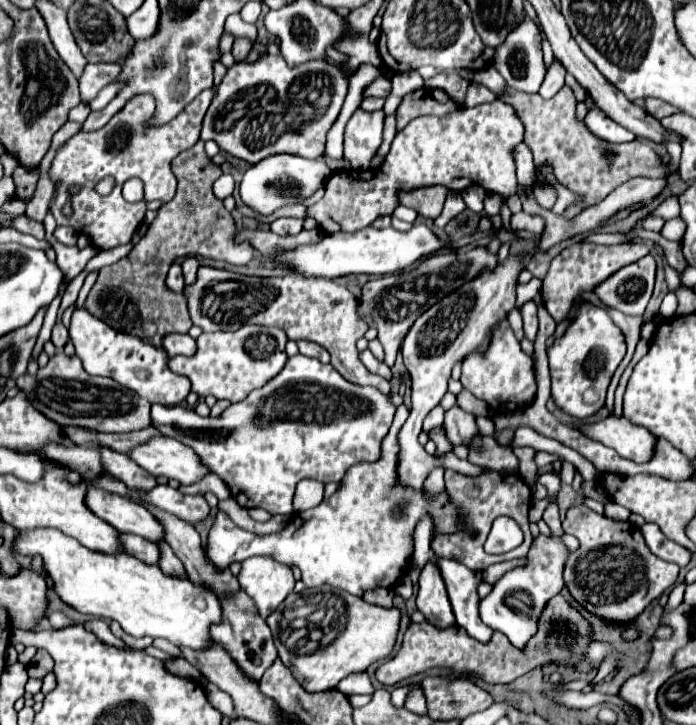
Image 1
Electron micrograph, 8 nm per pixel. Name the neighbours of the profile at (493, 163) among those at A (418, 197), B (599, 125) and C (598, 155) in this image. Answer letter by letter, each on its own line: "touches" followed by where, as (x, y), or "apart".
A: touches (421, 188)
B: apart
C: touches (516, 116)

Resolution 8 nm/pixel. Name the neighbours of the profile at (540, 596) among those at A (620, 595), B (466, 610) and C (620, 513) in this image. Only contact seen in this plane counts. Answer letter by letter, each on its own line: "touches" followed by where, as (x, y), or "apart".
A: touches (563, 571)
B: touches (480, 618)
C: apart

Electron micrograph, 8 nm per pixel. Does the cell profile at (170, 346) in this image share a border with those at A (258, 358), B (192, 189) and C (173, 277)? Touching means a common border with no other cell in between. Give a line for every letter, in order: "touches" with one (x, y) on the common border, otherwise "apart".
A: touches (186, 355)
B: touches (171, 333)
C: apart

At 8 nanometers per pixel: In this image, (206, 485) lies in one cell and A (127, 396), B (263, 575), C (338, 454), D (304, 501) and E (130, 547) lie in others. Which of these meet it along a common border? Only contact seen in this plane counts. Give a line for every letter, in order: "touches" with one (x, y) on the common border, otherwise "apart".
A: apart
B: apart
C: touches (223, 481)
D: apart
E: apart

